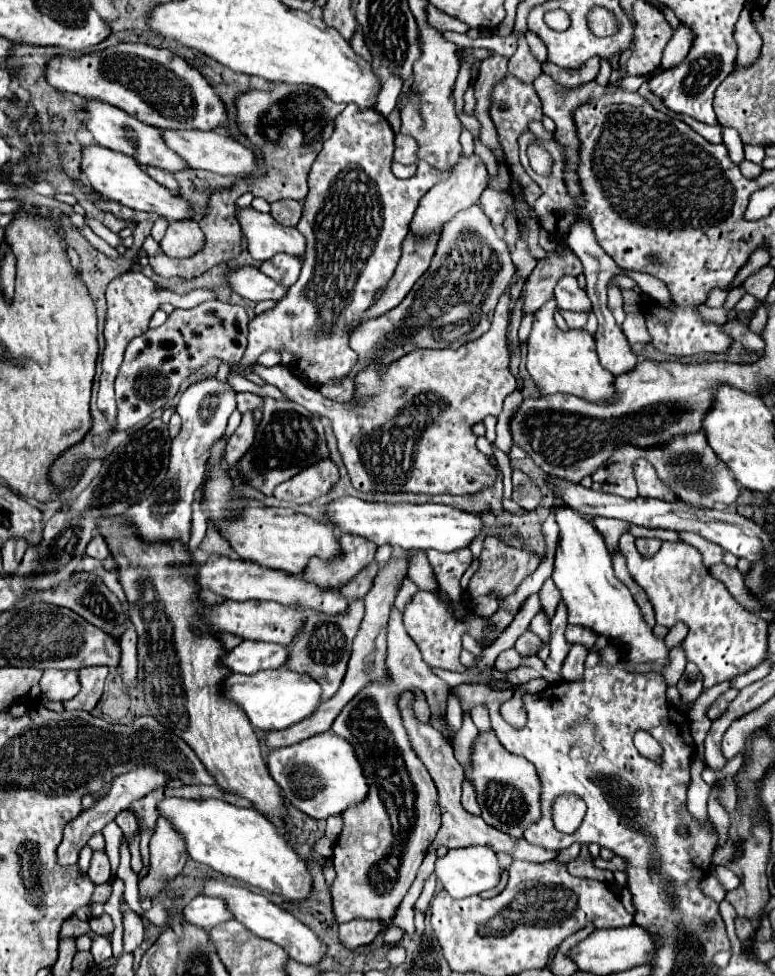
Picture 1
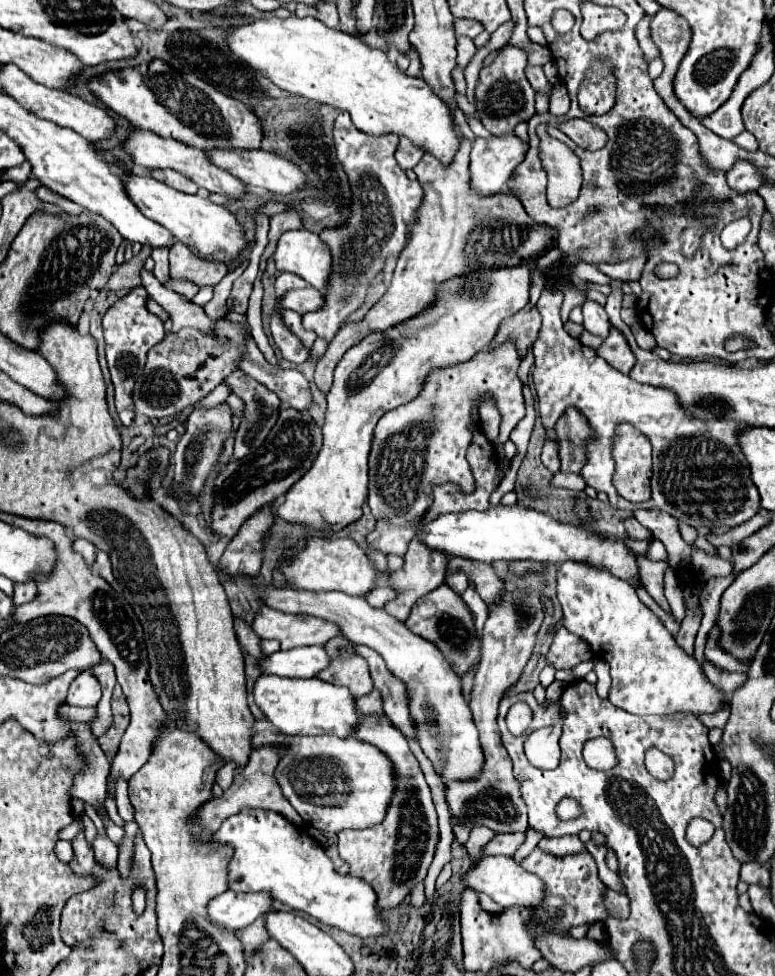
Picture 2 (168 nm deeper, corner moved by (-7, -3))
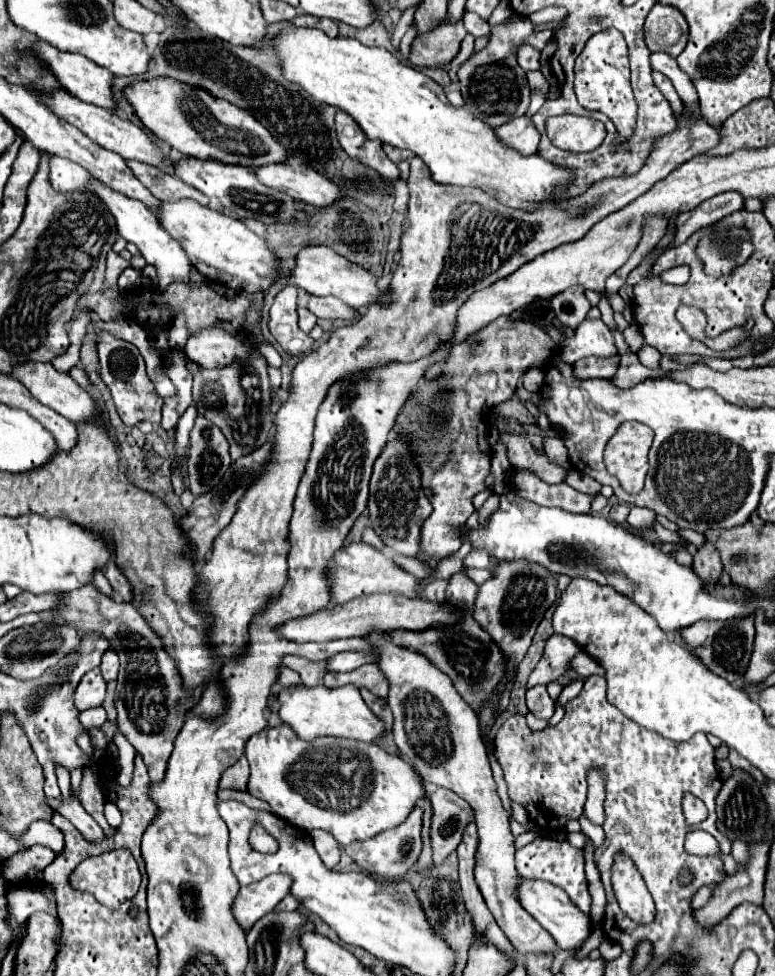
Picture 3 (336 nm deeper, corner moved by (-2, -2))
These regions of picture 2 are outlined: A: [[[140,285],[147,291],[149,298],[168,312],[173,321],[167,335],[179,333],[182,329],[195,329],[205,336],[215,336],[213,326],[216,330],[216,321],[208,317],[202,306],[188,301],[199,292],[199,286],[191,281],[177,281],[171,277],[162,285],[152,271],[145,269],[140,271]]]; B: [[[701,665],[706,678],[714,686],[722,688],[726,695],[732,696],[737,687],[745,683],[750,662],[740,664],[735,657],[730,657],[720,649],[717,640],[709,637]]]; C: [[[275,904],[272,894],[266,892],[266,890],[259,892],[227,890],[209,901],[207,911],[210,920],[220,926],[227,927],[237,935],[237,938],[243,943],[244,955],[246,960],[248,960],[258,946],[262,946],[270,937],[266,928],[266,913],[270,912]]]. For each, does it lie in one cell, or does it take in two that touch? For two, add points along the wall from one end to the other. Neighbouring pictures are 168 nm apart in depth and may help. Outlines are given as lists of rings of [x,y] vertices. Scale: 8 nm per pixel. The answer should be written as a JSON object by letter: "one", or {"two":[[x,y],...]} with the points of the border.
{"A":{"two":[[163,285],[180,293],[187,299]]},"B":{"two":[[703,658],[709,659],[718,667],[745,673]]},"C":{"two":[[265,915],[259,915],[251,923],[234,932]]}}

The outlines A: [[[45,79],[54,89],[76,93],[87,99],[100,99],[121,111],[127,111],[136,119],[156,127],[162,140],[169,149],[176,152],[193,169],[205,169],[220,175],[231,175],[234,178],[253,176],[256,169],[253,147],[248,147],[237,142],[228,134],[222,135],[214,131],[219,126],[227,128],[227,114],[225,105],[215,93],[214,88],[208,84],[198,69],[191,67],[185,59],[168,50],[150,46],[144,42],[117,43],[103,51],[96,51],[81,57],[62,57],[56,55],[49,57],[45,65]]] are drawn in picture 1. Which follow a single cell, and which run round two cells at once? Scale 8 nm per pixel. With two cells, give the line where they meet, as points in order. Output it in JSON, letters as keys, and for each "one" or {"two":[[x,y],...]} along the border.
{"A":{"two":[[159,130],[166,128],[213,130]]}}

